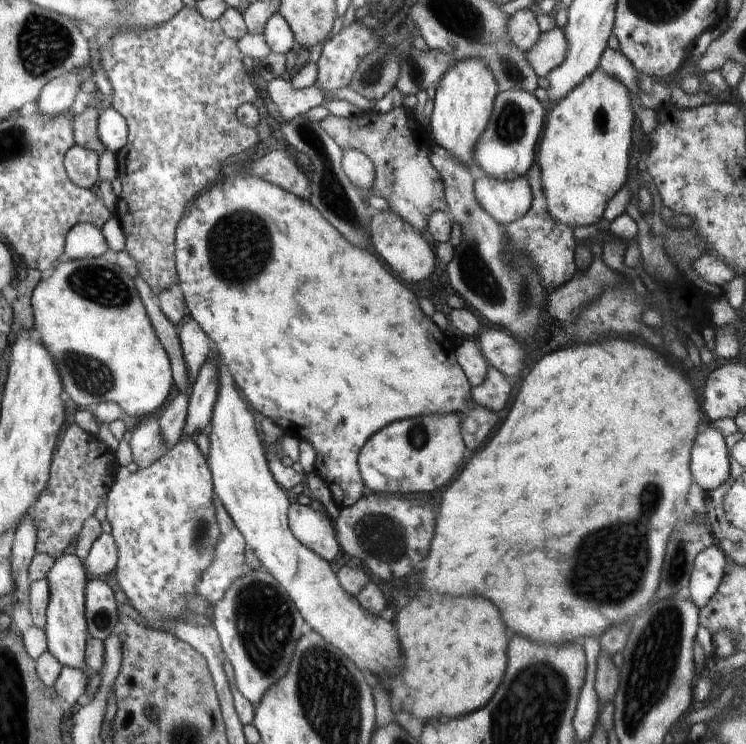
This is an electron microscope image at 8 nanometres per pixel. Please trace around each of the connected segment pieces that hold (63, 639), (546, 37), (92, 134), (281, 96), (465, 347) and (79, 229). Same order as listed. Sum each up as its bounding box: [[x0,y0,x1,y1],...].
[[44,554,87,672],[526,27,566,77],[71,106,106,155],[263,77,326,127],[456,339,488,387],[64,222,108,259]]

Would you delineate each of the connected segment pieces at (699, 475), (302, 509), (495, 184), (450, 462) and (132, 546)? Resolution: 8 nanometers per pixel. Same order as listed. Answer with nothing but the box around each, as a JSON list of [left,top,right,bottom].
[[690,422,730,492],[288,500,340,562],[474,172,532,226],[358,412,466,495],[106,438,220,632]]

